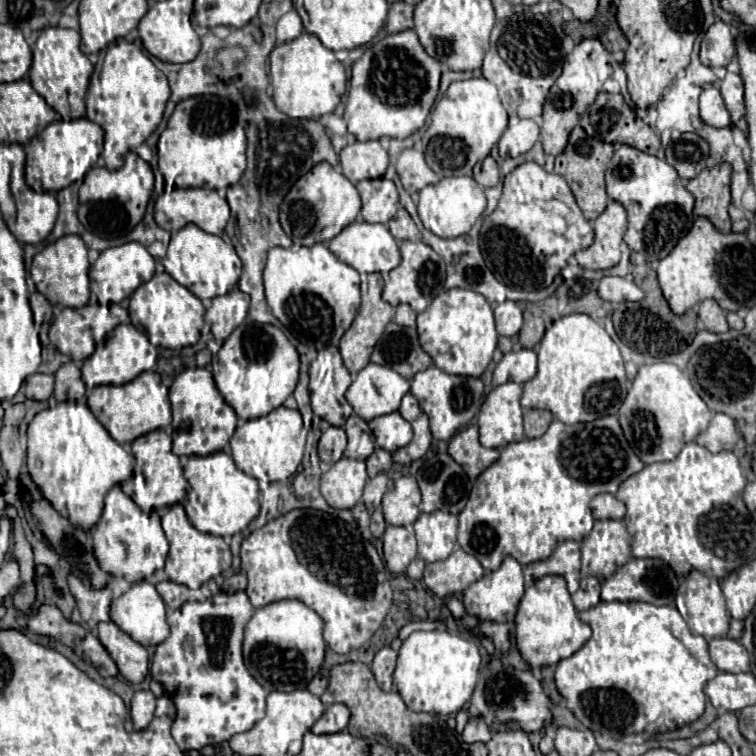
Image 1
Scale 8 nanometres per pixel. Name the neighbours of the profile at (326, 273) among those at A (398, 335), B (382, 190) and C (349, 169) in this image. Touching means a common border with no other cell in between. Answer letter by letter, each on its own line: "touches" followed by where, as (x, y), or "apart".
A: apart
B: apart
C: apart

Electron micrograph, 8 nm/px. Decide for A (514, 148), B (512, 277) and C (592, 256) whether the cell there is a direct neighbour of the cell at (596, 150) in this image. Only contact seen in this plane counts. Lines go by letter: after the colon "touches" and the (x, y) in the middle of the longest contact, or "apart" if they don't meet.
A: apart
B: touches (573, 194)
C: touches (602, 211)

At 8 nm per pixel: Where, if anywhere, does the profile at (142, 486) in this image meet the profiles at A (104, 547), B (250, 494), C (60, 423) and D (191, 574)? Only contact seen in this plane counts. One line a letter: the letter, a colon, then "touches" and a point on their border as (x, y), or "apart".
A: touches (135, 502)
B: touches (186, 480)
C: touches (134, 459)
D: touches (171, 505)

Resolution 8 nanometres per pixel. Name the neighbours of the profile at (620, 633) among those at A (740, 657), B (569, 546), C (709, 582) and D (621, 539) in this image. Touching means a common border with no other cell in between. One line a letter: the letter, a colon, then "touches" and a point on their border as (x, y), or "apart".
A: touches (710, 657)
B: touches (578, 587)
C: touches (692, 631)
D: touches (595, 577)

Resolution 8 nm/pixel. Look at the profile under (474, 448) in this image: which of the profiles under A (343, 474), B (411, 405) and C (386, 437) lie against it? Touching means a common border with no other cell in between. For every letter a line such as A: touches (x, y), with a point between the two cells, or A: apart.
A: apart
B: apart
C: apart

